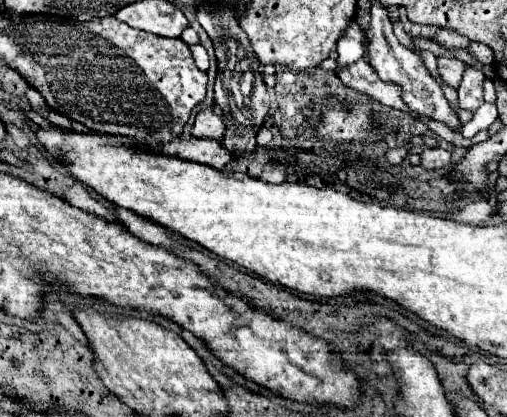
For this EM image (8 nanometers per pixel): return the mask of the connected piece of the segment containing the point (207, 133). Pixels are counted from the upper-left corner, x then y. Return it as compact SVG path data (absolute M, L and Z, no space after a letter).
M216 105L206 107L196 115L196 121L194 121L194 127L192 127L194 137L222 141L224 133L226 133L226 125L224 125L224 119L222 119Z

